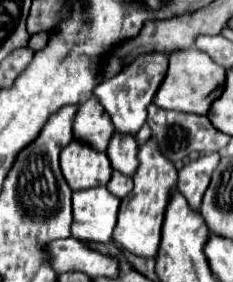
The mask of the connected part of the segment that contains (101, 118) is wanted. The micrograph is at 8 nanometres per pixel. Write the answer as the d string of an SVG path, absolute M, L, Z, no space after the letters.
M95 97L81 103L73 121L73 135L77 141L89 143L97 151L105 151L113 131L115 127L109 115L105 115L105 109Z

